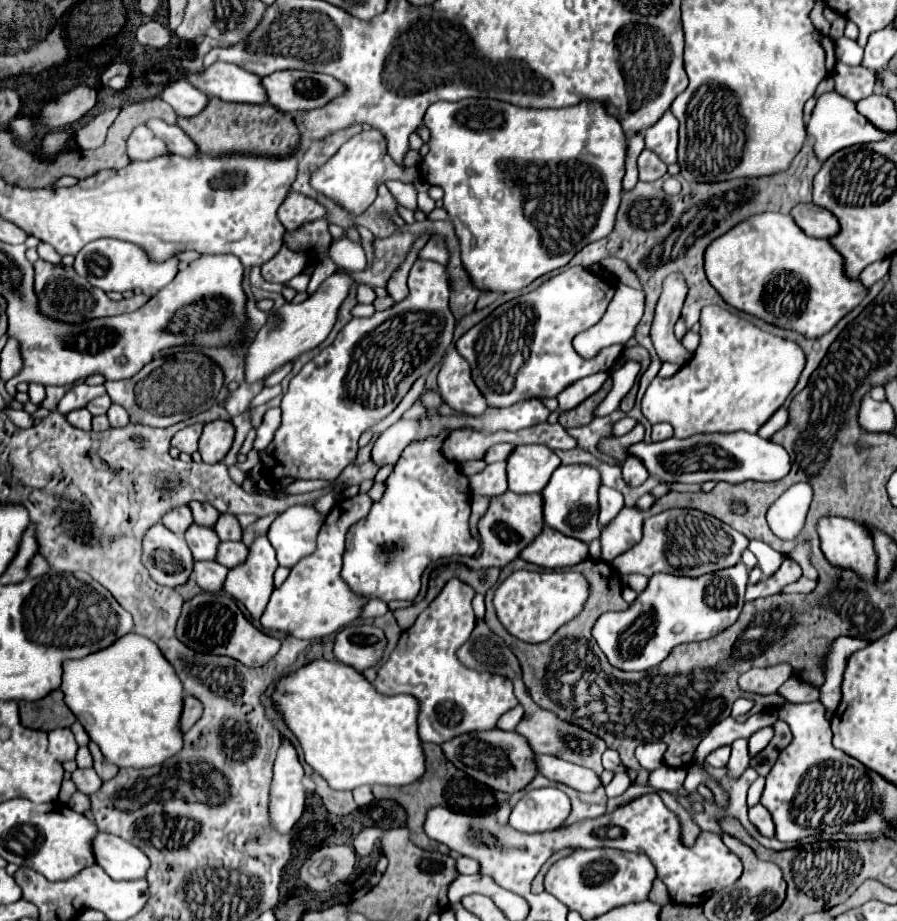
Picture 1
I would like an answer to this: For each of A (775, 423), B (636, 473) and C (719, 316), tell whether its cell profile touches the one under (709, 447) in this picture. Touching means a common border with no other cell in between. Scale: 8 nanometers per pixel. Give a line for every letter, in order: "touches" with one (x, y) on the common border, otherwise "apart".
A: touches (763, 436)
B: touches (641, 462)
C: touches (715, 434)

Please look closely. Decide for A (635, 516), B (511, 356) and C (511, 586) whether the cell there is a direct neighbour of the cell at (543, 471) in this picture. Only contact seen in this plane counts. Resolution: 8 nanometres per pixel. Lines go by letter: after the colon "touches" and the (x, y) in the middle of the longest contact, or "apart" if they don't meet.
A: apart
B: apart
C: apart

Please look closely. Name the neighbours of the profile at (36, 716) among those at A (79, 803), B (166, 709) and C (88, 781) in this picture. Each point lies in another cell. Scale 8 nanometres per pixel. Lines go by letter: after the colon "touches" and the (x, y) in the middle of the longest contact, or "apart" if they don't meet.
A: apart
B: touches (67, 705)
C: apart

